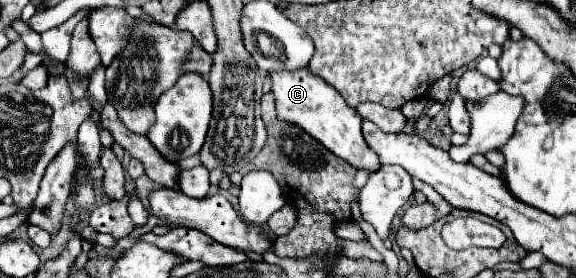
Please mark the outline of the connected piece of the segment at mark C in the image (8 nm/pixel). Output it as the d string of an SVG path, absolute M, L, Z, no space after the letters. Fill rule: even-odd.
M308 68L296 70L296 72L272 72L268 78L272 80L272 92L276 96L278 118L298 124L312 138L316 138L322 146L326 146L332 154L346 160L358 170L362 168L372 174L382 166L378 156L370 150L370 146L366 144L362 136L360 114L354 108L350 108L332 86L326 86L322 78L312 76Z

